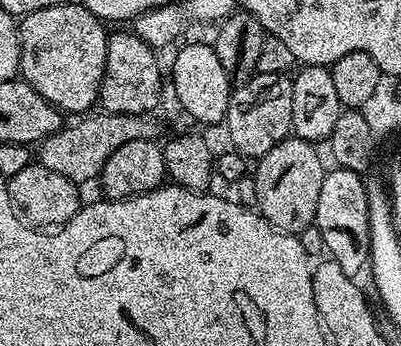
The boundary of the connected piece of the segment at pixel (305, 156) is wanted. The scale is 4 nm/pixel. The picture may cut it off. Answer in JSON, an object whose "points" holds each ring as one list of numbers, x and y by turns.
{"points":[[290,137,279,141,271,153,256,160,257,172,251,178,257,190,256,210,275,229,289,235,300,236,303,229,314,226,319,209,319,193,323,189,323,177,327,170,321,164,321,155,314,144,306,139]]}

